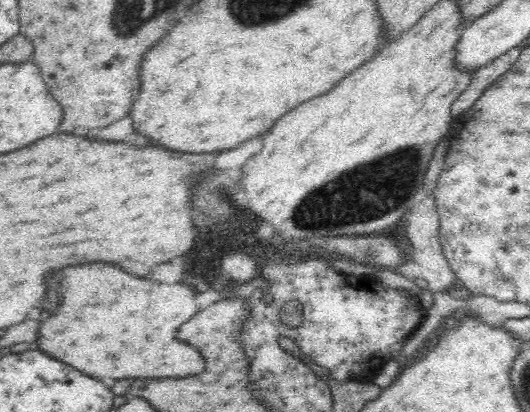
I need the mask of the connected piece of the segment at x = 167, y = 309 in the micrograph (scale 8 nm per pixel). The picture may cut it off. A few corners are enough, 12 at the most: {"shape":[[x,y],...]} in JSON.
{"shape":[[63,270],[39,348],[93,378],[201,374],[195,288]]}

